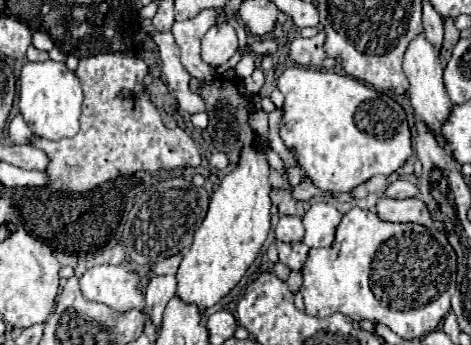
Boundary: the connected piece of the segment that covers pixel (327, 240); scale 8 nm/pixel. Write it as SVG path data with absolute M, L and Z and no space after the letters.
M314 203L304 215L304 243L308 247L328 247L334 241L334 231L342 221L342 213L332 203Z

